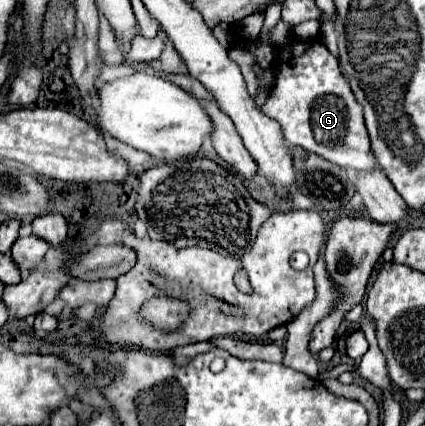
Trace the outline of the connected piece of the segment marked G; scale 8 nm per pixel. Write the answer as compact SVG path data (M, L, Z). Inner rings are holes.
M279 22L273 28L273 44L279 48L279 58L291 66L291 70L277 70L275 92L269 92L261 110L283 126L285 140L291 146L301 146L309 152L323 156L325 160L353 168L357 172L377 168L377 158L371 152L369 134L363 120L363 106L353 96L351 86L339 70L339 62L319 40L297 42L291 32L293 26Z

